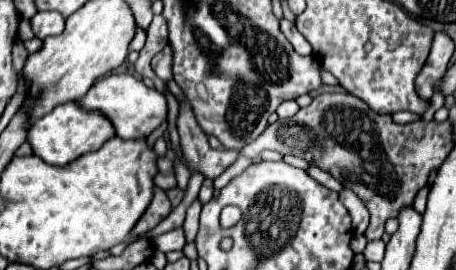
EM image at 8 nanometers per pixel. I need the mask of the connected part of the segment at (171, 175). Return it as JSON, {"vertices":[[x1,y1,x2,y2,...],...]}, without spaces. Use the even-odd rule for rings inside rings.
{"vertices":[[167,155,161,157,157,161,157,165,159,165,159,173,155,177,155,185,161,187,163,191,167,191,171,187,177,187,177,179,175,179,175,171,173,171,173,157,171,159]]}

